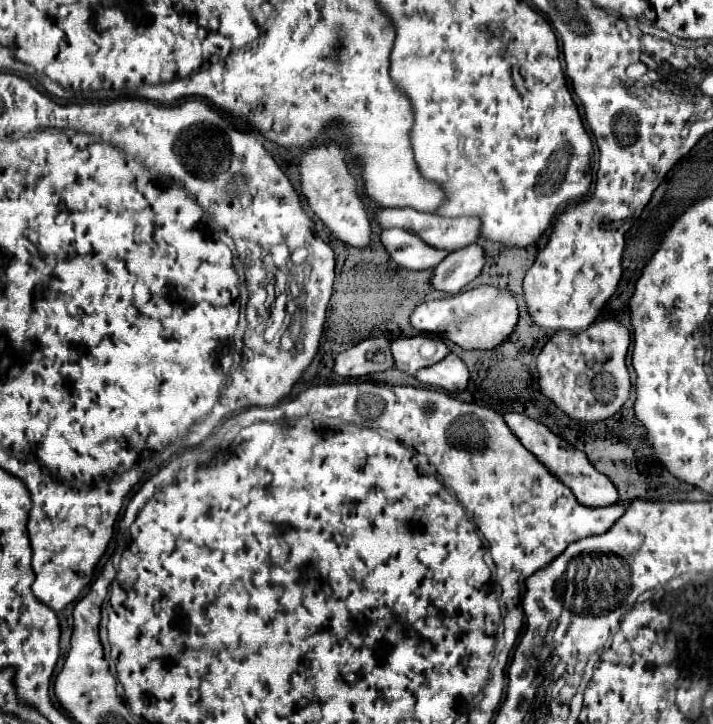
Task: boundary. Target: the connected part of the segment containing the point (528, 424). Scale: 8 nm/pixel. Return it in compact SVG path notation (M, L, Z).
M509 412L509 414L503 414L503 420L505 424L511 428L511 432L521 440L521 444L557 478L561 480L577 498L579 504L583 506L609 506L609 504L615 504L617 502L617 488L613 486L613 482L603 476L601 472L597 472L593 468L593 464L587 460L585 452L577 450L573 444L565 442L563 438L559 438L557 434L553 434L545 424L537 422L537 420L531 420L527 418L525 414L515 414L515 412Z

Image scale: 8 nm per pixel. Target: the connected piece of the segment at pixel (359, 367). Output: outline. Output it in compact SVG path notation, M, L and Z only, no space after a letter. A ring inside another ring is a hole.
M367 338L361 344L341 352L333 362L333 372L341 378L359 378L391 368L387 338Z

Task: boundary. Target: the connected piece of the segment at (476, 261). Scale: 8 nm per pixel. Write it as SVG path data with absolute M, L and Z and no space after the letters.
M469 244L465 248L449 252L447 258L433 268L429 284L439 292L457 294L473 278L479 276L483 264L485 264L483 248L479 248L477 244Z

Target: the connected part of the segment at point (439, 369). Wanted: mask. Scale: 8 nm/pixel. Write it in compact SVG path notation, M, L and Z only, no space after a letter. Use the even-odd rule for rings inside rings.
M451 352L451 354L447 354L443 360L439 360L437 364L419 370L419 372L415 374L415 378L417 378L423 386L443 388L443 390L447 390L447 392L463 392L463 390L467 388L469 372L467 372L465 364L461 362L461 358Z

